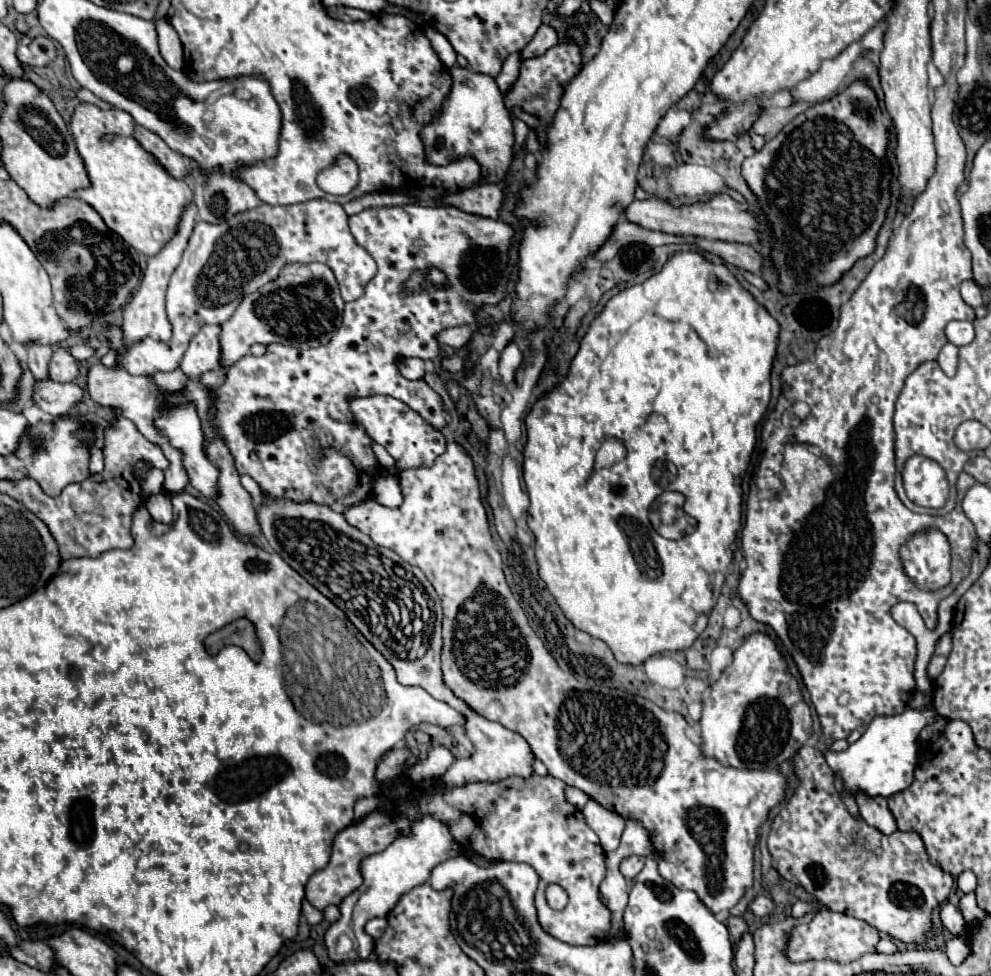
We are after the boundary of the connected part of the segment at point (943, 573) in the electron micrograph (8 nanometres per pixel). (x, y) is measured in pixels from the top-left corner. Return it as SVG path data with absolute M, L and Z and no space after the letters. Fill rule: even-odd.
M941 531L915 533L901 549L905 573L923 589L941 589L949 583L951 549Z

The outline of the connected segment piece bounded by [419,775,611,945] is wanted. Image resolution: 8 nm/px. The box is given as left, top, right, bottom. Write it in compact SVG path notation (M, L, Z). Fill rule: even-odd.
M531 775L529 779L507 777L497 783L471 783L451 791L443 791L439 781L425 781L421 789L423 795L419 797L419 809L445 821L451 827L455 841L463 849L469 849L493 861L523 861L539 873L541 881L535 895L535 907L539 913L539 923L549 935L569 945L599 945L609 941L611 911L599 899L599 883L605 877L605 851L599 845L593 829L585 823L583 813L575 805L567 803L565 783L561 779L539 775ZM551 883L557 883L569 895L569 903L561 911L551 909L545 901L545 889Z

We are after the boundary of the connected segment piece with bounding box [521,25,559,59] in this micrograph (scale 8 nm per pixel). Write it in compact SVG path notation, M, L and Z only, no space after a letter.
M541 25L537 35L527 43L527 47L521 51L521 57L523 59L529 59L529 57L539 57L543 55L545 51L549 51L551 47L555 47L559 41L557 41L557 33L551 25Z

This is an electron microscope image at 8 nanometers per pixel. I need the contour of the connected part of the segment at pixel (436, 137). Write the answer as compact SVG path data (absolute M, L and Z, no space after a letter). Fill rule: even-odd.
M451 67L453 89L443 103L441 117L425 125L421 137L425 143L425 157L433 165L447 165L459 157L473 155L481 169L483 181L501 181L513 161L513 123L511 113L503 105L503 95L491 75L481 75L469 67Z

